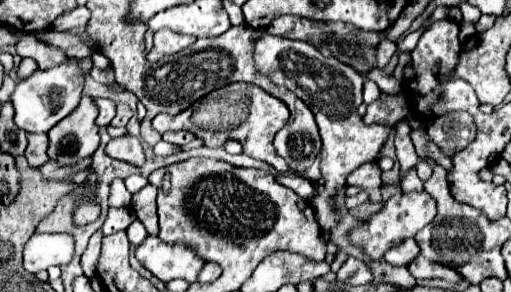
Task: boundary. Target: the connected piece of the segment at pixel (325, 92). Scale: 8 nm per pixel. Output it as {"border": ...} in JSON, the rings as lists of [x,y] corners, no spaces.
{"border":[[[263,35],[255,45],[253,53],[255,67],[261,75],[269,77],[275,85],[283,85],[291,89],[301,101],[305,101],[313,111],[319,125],[319,133],[323,139],[323,155],[321,155],[321,173],[323,173],[323,193],[313,197],[315,217],[325,233],[337,223],[337,215],[331,205],[333,193],[345,185],[345,177],[367,161],[375,161],[379,157],[381,145],[387,141],[389,127],[381,125],[365,125],[357,113],[361,105],[363,91],[363,75],[353,67],[325,57],[319,49],[305,41],[291,41],[277,35]]]}

